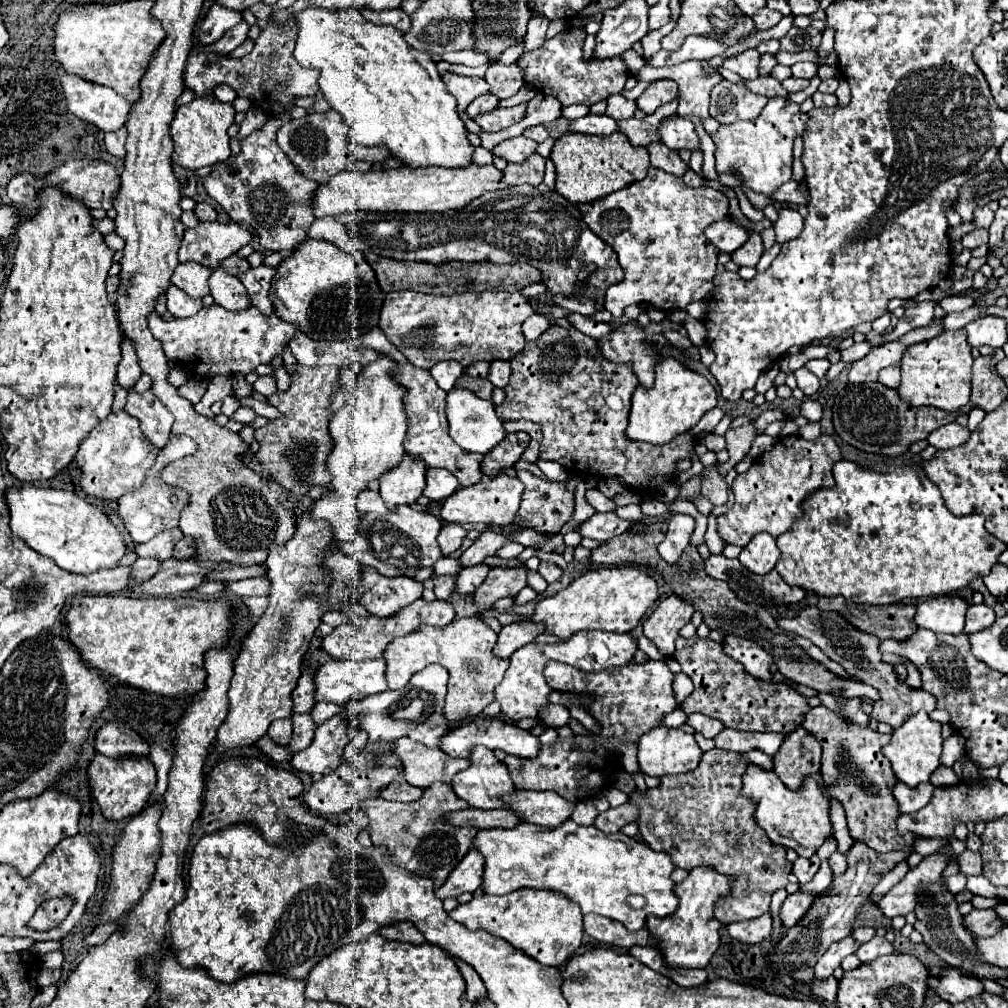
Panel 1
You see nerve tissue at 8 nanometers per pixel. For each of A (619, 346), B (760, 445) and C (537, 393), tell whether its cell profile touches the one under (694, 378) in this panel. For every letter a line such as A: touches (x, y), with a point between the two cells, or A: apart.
A: touches (653, 376)
B: apart
C: touches (638, 439)

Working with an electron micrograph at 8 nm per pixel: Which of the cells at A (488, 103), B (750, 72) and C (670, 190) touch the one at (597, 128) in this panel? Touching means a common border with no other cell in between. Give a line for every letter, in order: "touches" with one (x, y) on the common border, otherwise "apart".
A: apart
B: apart
C: apart

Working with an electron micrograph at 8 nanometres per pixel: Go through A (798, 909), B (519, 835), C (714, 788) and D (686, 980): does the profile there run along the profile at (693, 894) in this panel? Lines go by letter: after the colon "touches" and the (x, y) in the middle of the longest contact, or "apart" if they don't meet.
A: apart
B: touches (670, 913)
C: touches (720, 895)
D: touches (685, 969)

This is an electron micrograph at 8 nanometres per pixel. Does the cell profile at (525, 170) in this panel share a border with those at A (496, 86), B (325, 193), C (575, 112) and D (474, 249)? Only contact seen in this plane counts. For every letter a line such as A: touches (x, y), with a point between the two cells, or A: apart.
A: apart
B: touches (501, 179)
C: apart
D: touches (522, 183)

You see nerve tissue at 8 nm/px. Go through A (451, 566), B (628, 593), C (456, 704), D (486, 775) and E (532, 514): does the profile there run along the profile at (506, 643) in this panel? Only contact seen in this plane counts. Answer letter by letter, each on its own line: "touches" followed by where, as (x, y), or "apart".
A: apart
B: touches (538, 622)
C: touches (493, 650)
D: apart
E: apart

